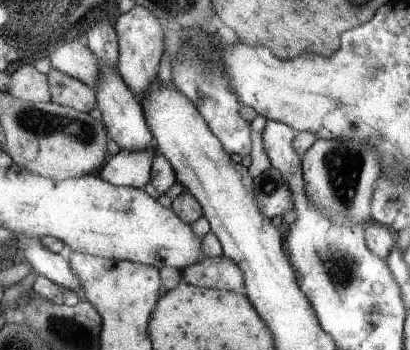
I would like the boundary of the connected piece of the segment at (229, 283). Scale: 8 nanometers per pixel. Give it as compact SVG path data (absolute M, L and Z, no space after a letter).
M201 258L195 265L181 272L181 280L195 287L235 291L244 288L245 273L229 258Z

